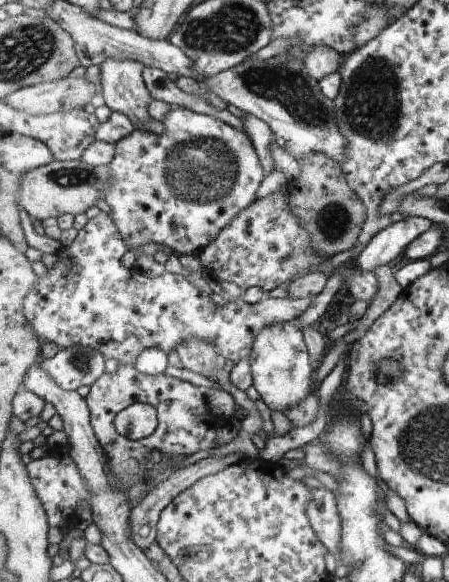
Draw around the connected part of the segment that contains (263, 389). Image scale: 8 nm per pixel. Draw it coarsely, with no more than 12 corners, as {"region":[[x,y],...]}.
{"region":[[266,327],[249,356],[271,410],[286,412],[316,391],[302,330]]}

